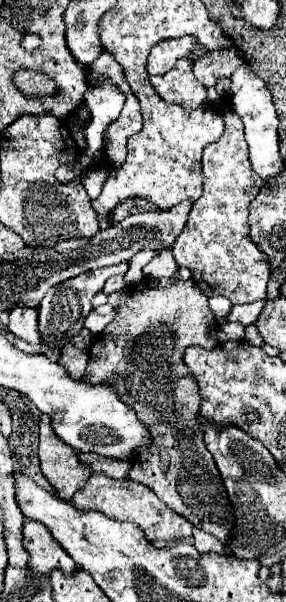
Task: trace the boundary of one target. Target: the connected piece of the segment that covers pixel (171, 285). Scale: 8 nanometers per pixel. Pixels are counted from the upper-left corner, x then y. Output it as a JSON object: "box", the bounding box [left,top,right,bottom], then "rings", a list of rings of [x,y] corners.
{"box":[82,277,232,543],"rings":[[[144,277],[140,283],[128,287],[128,295],[128,301],[116,307],[116,317],[104,329],[104,335],[108,335],[110,339],[106,341],[102,339],[102,335],[98,335],[100,347],[94,345],[88,349],[90,359],[82,381],[90,385],[110,385],[120,395],[120,399],[136,411],[138,421],[152,435],[152,443],[144,449],[136,449],[130,457],[128,479],[150,487],[158,495],[158,499],[162,499],[178,515],[186,517],[194,527],[214,535],[220,543],[228,543],[228,533],[232,531],[232,505],[216,463],[204,445],[204,429],[198,421],[200,393],[182,359],[186,347],[190,345],[200,345],[204,349],[216,347],[218,323],[208,307],[208,299],[202,295],[196,283],[192,283],[192,279],[176,281]]]}

